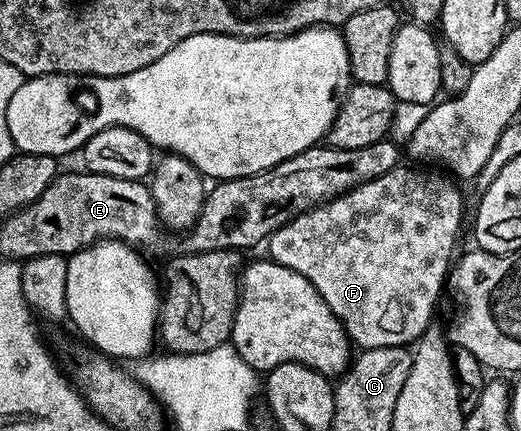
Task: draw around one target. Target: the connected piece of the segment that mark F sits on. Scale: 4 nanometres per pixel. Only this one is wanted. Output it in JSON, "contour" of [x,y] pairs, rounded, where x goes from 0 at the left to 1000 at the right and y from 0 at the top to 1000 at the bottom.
{"contour":[[[764,383],[749,401],[726,411],[708,425],[697,425],[678,434],[672,443],[631,462],[628,471],[618,471],[595,490],[583,490],[578,499],[566,499],[549,522],[541,522],[526,543],[514,548],[511,575],[518,589],[520,608],[539,610],[549,624],[564,624],[564,633],[580,633],[595,661],[618,689],[630,715],[637,719],[641,735],[649,740],[670,789],[678,798],[685,796],[685,807],[704,810],[708,805],[774,805],[791,800],[823,756],[831,752],[829,726],[837,717],[837,691],[845,684],[845,673],[854,673],[856,650],[864,638],[864,613],[869,608],[871,589],[868,580],[875,573],[875,543],[883,536],[883,515],[891,508],[891,462],[883,455],[883,443],[873,434],[858,404],[839,401],[829,392],[806,392],[797,397],[791,387]]]}

